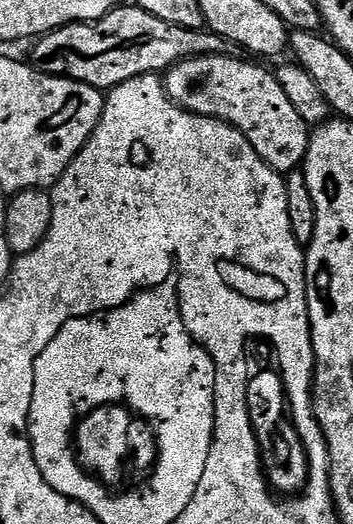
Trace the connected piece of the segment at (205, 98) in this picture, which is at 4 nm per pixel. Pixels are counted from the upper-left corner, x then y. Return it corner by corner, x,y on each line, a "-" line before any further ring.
196,56
190,60
180,60
168,72
164,73
165,93
174,104
200,116
212,116
214,120
222,120
235,130
239,130
251,142
255,154
267,162
274,170
282,174
298,171
305,163
305,155
309,149
311,135
310,125
299,118
295,106
283,94
283,86
279,86
276,75
257,64
248,64
245,58
235,56

